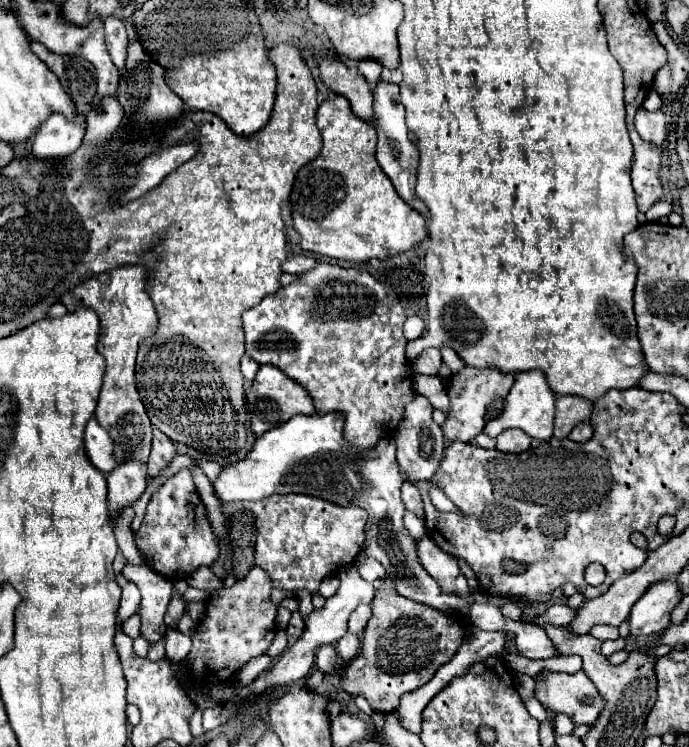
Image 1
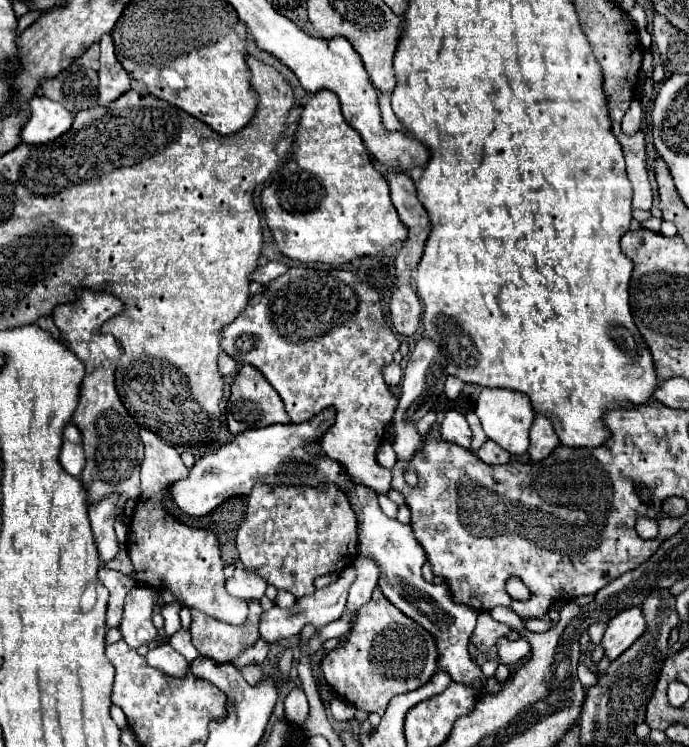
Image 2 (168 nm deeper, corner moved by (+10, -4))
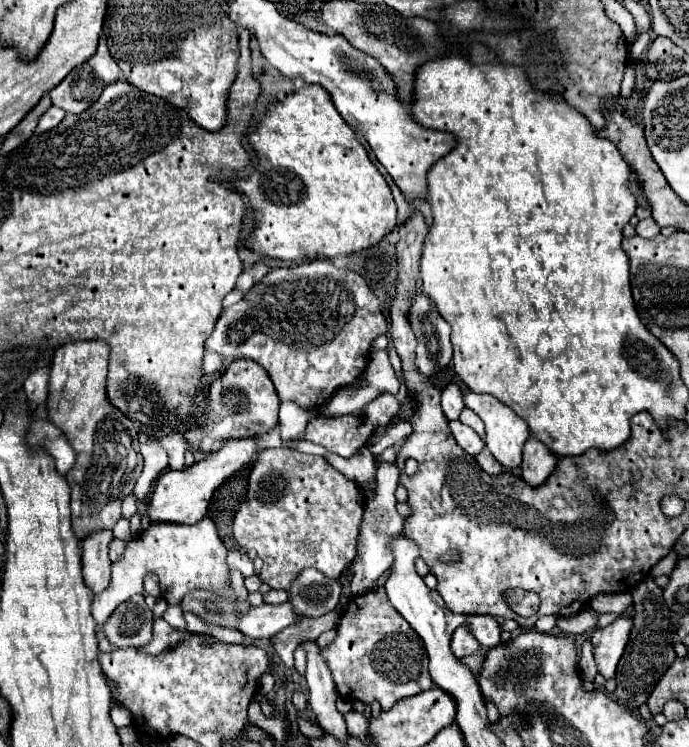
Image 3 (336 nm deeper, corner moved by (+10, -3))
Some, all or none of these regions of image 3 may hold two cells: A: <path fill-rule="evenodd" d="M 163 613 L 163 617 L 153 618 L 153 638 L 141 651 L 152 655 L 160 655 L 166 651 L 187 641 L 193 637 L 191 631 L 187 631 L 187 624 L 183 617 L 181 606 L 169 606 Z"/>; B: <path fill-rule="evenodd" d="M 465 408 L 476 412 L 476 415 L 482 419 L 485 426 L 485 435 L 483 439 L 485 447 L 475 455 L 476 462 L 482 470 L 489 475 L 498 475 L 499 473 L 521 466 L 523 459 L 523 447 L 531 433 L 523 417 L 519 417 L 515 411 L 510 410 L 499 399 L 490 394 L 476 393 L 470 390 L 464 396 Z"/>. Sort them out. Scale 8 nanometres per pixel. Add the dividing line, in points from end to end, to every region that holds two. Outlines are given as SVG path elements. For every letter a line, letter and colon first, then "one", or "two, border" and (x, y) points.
A: two, border (163, 617), (171, 626), (186, 630)
B: two, border (485, 446), (495, 458), (506, 470)

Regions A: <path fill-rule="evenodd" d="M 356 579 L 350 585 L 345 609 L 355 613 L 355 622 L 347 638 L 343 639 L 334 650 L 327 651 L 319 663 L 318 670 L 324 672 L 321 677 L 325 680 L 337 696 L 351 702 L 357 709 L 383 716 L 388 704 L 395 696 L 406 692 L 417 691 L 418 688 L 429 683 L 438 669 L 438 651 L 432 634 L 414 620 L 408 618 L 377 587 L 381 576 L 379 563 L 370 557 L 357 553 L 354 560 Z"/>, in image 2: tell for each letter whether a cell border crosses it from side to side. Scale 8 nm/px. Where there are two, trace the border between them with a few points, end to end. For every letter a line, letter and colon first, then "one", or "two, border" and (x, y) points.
A: two, border (377, 587), (371, 593), (369, 599), (354, 612)

